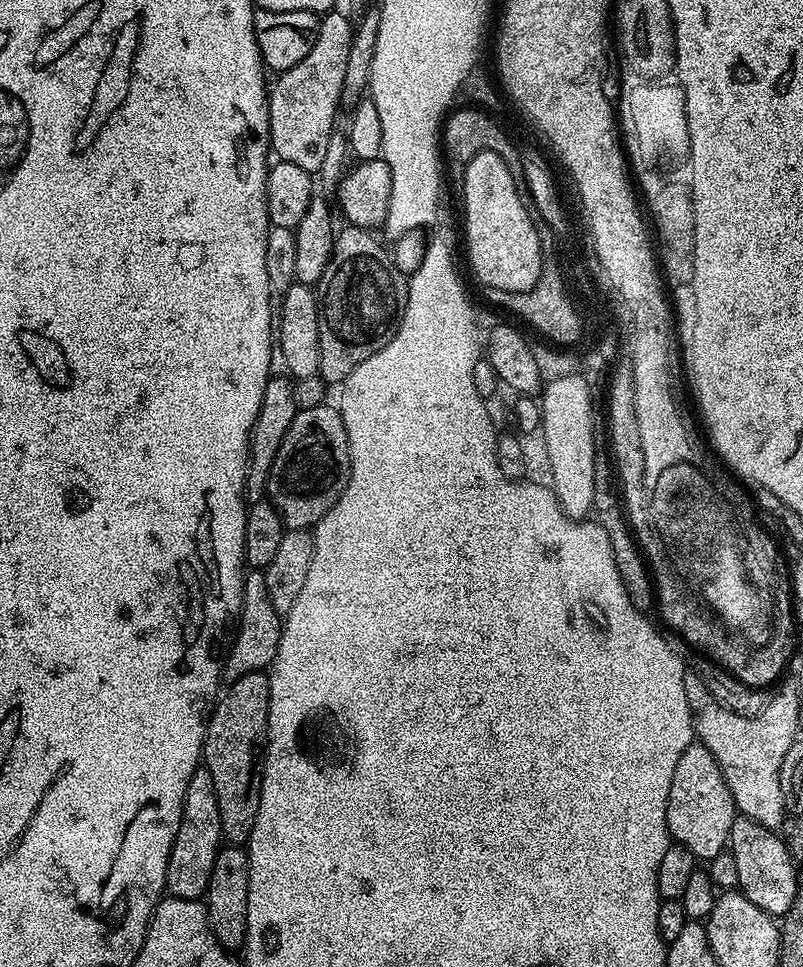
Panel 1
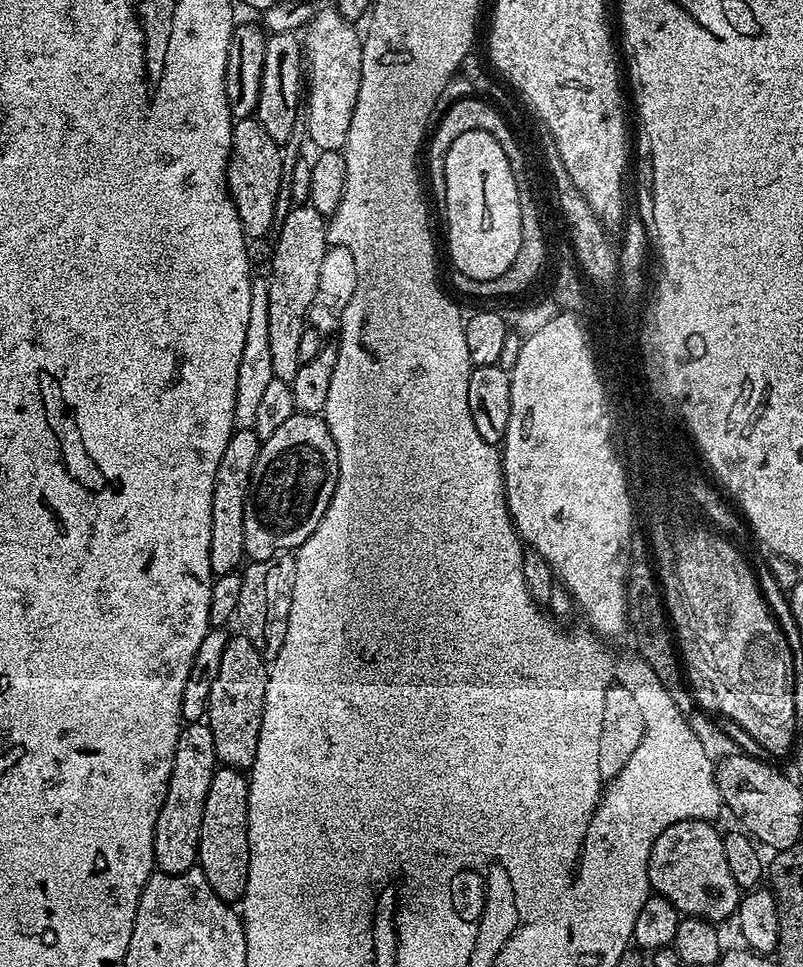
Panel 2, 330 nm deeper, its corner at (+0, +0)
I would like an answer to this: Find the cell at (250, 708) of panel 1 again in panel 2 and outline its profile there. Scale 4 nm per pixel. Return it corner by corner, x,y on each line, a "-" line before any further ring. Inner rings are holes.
242,634
229,635
226,650
222,650
222,666
218,666
218,678
210,686
206,717
214,734
216,759
225,768
251,769
258,754
258,734
262,730
267,681
266,661
260,657
258,650
254,650
254,642

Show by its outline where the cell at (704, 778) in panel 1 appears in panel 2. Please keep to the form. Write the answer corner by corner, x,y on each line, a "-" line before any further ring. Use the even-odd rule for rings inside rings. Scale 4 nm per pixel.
679,820
670,826
666,826
666,830
662,830
662,834
658,834
658,838
652,842
652,849
650,850
650,862
648,863
648,880
652,884
652,892
658,896
664,896
672,905
678,909
685,917
699,918
705,922
721,922
728,915
735,913
740,907
742,899
742,890
734,882
734,874
730,874
730,862
726,862
726,850
724,849
724,838
721,829
716,829
715,823
707,820

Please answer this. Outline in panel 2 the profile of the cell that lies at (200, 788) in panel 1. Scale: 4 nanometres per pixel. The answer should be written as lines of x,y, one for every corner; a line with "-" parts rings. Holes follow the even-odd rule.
188,722
180,729
178,746
174,750
174,766
166,790
166,798
156,819
154,838
155,867
177,876
197,867
202,834
202,810
206,810
206,794
214,778
218,761
214,750
214,734
207,722

